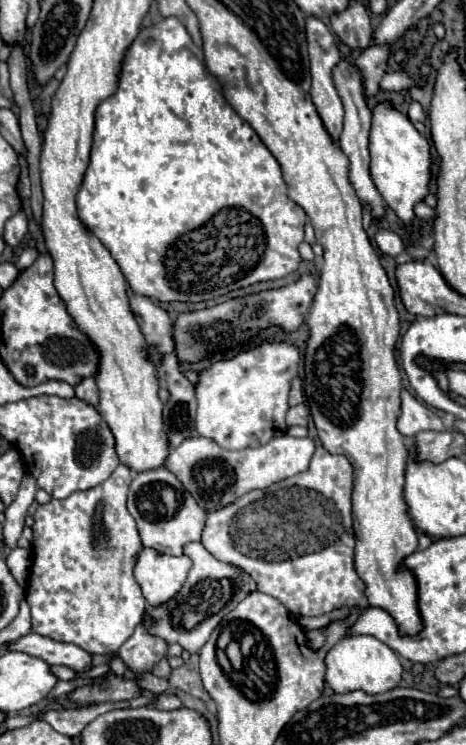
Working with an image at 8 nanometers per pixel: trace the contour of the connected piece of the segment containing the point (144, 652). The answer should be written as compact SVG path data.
M137 626L133 636L121 646L119 658L129 670L147 670L153 672L157 662L167 656L167 642L155 636L149 636L143 626Z

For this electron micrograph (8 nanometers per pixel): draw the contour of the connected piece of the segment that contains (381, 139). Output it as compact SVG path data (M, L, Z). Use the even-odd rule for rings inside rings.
M379 102L373 108L373 124L369 136L371 152L371 180L383 196L385 204L397 212L397 216L409 224L413 214L413 204L421 202L429 194L431 178L431 150L429 142L415 130L411 120L401 114L391 102Z

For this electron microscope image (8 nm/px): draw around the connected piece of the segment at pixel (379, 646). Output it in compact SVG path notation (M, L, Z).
M347 636L341 638L325 656L327 674L325 680L333 688L333 692L355 692L363 690L367 694L381 694L389 692L391 688L397 688L401 682L403 666L399 662L399 656L381 640L375 636Z

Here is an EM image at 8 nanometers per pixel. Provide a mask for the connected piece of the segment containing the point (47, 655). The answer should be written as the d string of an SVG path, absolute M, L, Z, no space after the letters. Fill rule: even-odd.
M35 632L21 636L15 642L9 642L9 650L17 650L41 660L47 660L47 664L63 664L73 670L87 670L91 666L91 654L81 650L75 644L63 644L45 636L39 636Z

